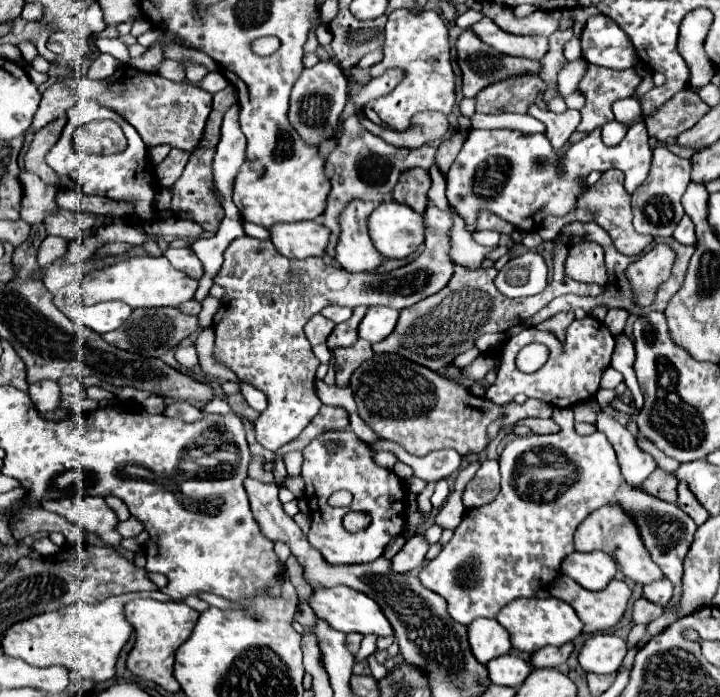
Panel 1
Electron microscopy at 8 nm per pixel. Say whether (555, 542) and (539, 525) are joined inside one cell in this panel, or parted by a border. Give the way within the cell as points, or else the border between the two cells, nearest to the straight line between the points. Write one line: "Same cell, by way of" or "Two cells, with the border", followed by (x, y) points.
Same cell, by way of (552, 535)

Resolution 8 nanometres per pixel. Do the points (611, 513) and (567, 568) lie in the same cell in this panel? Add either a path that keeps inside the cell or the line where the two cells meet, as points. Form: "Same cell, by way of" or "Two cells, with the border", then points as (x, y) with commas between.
Two cells, with the border (575, 551), (602, 551), (606, 554), (609, 554), (616, 563), (618, 574)

